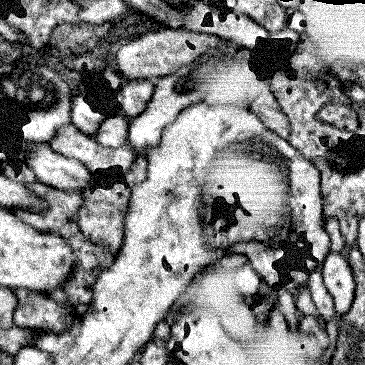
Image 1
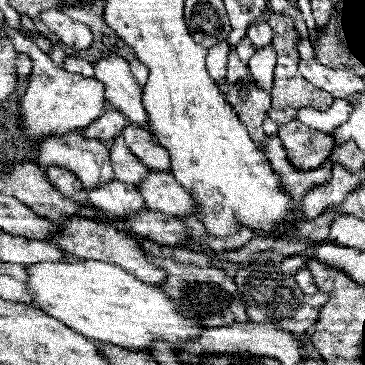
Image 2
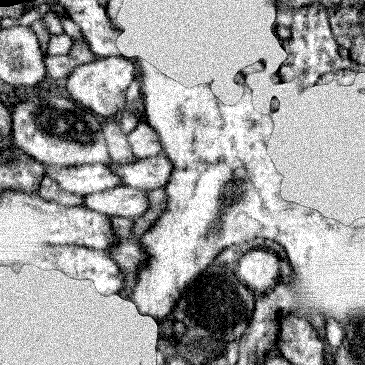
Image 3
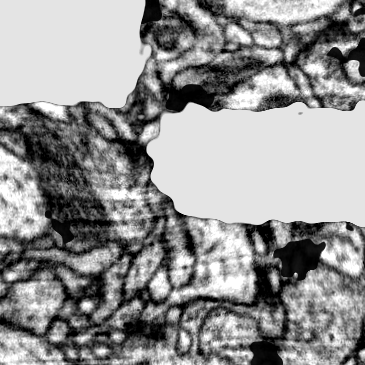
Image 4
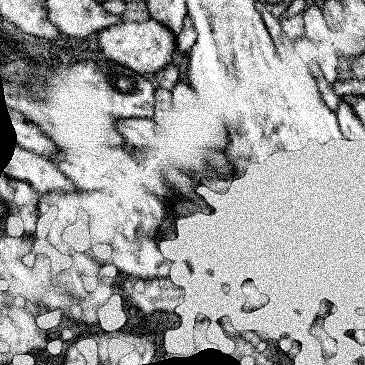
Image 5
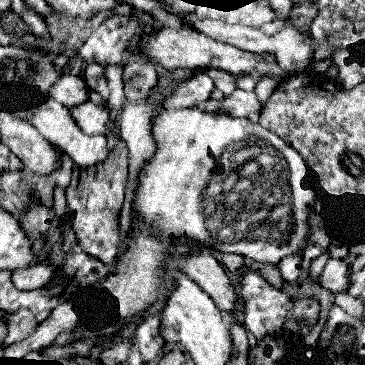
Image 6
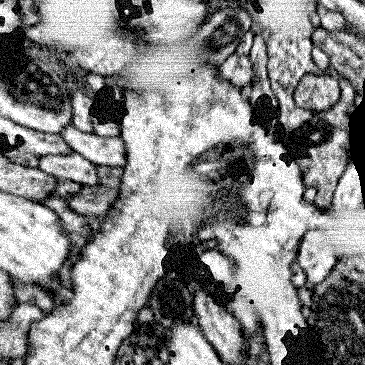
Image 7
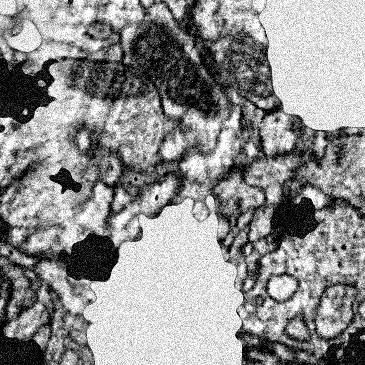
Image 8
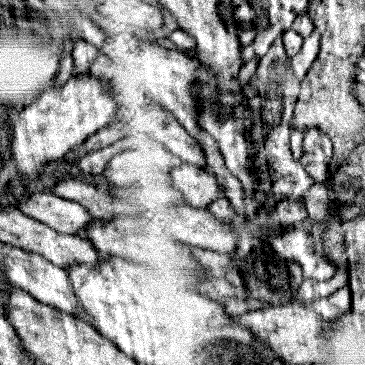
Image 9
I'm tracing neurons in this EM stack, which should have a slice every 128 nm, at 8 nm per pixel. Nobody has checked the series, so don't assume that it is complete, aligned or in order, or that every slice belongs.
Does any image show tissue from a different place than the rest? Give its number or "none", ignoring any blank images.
8

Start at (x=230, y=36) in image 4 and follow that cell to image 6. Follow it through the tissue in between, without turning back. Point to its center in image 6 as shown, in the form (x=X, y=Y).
(x=224, y=81)

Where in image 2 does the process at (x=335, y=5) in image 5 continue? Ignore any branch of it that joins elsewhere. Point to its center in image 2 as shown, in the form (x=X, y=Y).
(x=293, y=91)

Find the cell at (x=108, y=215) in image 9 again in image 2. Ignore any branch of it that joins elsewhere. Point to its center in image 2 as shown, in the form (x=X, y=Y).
(x=27, y=182)

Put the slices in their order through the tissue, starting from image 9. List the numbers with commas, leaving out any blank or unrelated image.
9, 2, 5, 3, 7, 1, 6, 4

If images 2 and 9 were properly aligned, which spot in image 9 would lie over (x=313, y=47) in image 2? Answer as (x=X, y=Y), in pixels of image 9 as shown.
(x=353, y=49)

